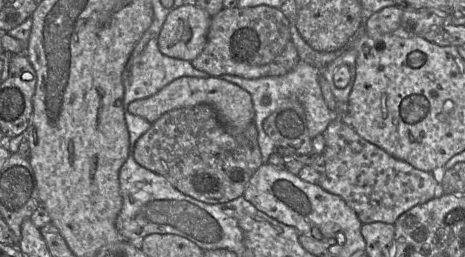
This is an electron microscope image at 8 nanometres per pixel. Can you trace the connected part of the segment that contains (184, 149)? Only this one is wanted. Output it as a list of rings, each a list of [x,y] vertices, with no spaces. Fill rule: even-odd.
[[[207,104],[163,114],[137,140],[133,157],[142,167],[163,176],[185,195],[208,204],[241,197],[252,175],[263,165],[255,123],[243,129],[225,127]]]

